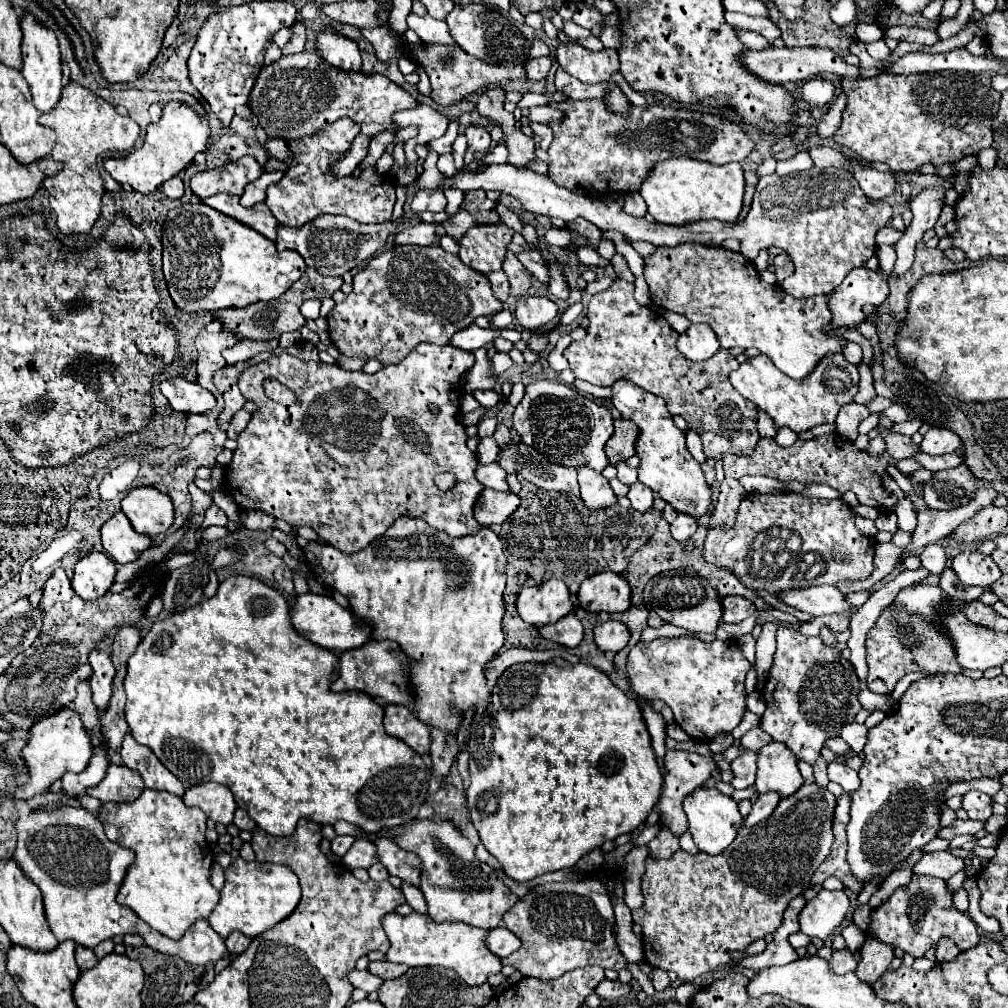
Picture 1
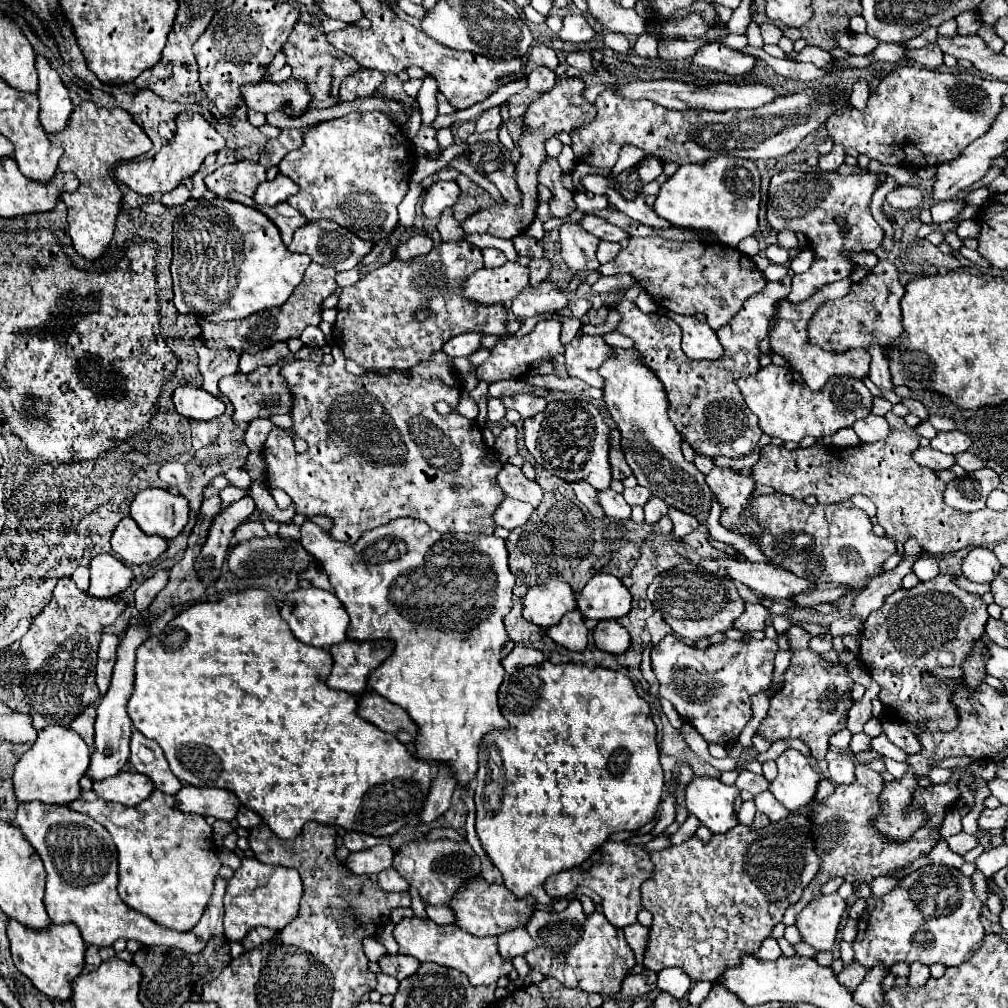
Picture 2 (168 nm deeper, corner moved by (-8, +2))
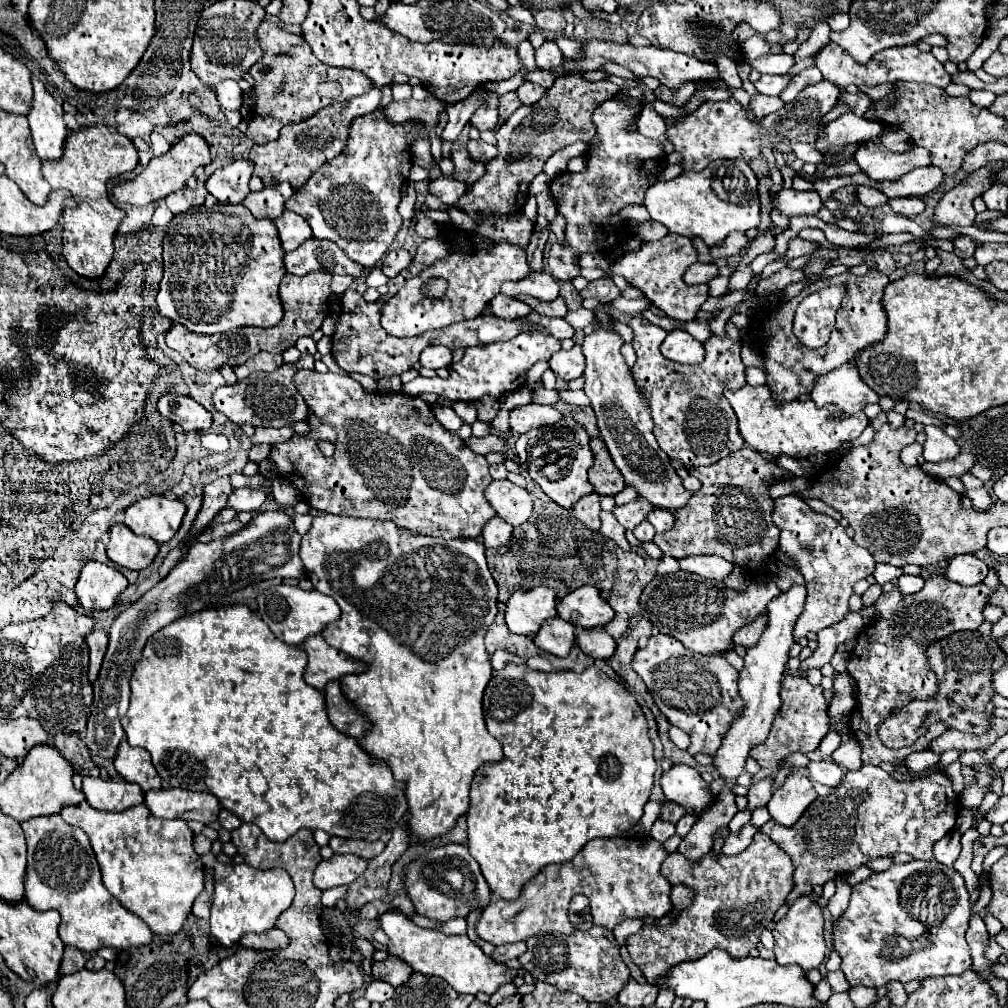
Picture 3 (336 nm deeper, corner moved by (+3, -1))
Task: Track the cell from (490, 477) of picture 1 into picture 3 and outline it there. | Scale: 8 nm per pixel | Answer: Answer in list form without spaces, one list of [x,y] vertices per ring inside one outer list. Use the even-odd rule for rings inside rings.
[[[493,480],[485,490],[485,498],[495,508],[497,516],[509,520],[513,526],[521,526],[533,508],[529,492],[509,480]]]

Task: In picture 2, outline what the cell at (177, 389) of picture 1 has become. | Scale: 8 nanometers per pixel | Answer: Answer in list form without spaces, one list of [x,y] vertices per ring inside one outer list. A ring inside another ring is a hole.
[[[188,385],[178,387],[172,395],[172,401],[180,415],[184,415],[188,419],[196,419],[196,421],[216,419],[226,409],[220,399],[212,397],[204,389],[196,389],[196,387],[188,387]]]

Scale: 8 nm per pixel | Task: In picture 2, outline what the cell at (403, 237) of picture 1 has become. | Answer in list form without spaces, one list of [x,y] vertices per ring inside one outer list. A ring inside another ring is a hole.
[[[418,231],[414,233],[414,237],[408,241],[408,243],[404,243],[404,245],[400,245],[398,247],[398,251],[396,251],[396,257],[400,259],[400,261],[410,261],[412,257],[418,257],[418,255],[428,255],[430,251],[432,251],[432,241],[426,237],[426,235],[420,235]]]

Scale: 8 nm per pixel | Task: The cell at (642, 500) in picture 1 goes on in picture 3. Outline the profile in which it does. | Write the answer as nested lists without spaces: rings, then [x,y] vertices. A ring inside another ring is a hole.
[[[643,520],[639,526],[635,526],[633,534],[637,536],[637,540],[647,542],[647,540],[653,540],[653,536],[655,536],[655,528],[649,524],[649,520]]]

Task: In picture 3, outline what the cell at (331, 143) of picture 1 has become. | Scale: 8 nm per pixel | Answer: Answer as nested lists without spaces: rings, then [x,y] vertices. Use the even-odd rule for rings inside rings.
[[[379,110],[357,116],[349,126],[349,140],[343,152],[313,172],[287,200],[285,208],[303,216],[315,238],[337,242],[353,262],[363,268],[373,268],[389,250],[403,222],[397,204],[409,168],[411,154],[403,126],[389,124]]]

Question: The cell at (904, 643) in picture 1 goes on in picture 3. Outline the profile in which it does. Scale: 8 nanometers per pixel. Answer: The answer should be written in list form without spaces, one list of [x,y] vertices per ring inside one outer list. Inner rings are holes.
[[[931,574],[925,580],[923,590],[917,594],[901,594],[899,590],[891,590],[877,598],[873,604],[877,618],[861,630],[861,636],[857,636],[857,644],[847,664],[847,672],[857,682],[857,714],[861,722],[857,724],[859,730],[853,730],[853,734],[863,748],[863,764],[899,764],[907,754],[927,750],[929,740],[941,736],[947,730],[945,722],[939,720],[929,726],[927,734],[917,738],[915,746],[901,750],[891,750],[879,740],[881,720],[889,718],[911,700],[933,700],[937,696],[939,680],[927,660],[927,648],[953,632],[977,630],[983,622],[981,608],[987,604],[991,590],[993,588],[987,588],[985,584],[961,586],[953,584],[953,580],[947,580],[943,574]]]

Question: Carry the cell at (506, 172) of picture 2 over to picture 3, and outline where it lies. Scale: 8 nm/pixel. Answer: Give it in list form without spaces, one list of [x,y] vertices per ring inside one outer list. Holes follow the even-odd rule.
[[[469,140],[467,152],[473,162],[481,162],[481,164],[487,164],[497,156],[497,148],[493,144],[483,142],[483,140]]]

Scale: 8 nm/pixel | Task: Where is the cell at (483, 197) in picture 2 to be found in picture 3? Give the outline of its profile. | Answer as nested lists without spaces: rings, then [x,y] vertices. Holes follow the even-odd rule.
[[[467,150],[451,152],[451,160],[453,160],[453,164],[455,164],[453,178],[455,178],[455,180],[463,180],[463,182],[467,184],[467,188],[471,188],[471,186],[485,174],[485,166],[483,166],[483,164],[473,164],[473,162],[469,160]]]

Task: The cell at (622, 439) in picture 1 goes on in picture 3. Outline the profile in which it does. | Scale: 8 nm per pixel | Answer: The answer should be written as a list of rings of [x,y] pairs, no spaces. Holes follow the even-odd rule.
[[[593,438],[591,448],[595,454],[595,464],[589,470],[589,482],[593,484],[597,494],[615,496],[617,492],[621,492],[625,488],[623,476],[617,470],[617,466],[613,464],[609,450],[605,448],[605,442],[601,438]]]

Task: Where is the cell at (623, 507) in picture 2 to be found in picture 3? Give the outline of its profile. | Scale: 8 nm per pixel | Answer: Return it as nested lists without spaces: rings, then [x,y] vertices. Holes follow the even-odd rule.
[[[601,512],[601,534],[615,540],[623,550],[629,550],[629,542],[625,538],[625,528],[617,522],[611,512]]]

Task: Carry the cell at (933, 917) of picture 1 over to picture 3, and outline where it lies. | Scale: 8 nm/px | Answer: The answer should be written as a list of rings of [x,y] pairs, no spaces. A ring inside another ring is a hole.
[[[911,860],[907,864],[893,864],[889,870],[879,872],[875,876],[871,876],[869,880],[863,880],[859,884],[853,886],[853,894],[851,894],[851,902],[849,908],[843,912],[843,916],[837,920],[837,928],[833,932],[833,948],[839,952],[839,956],[843,958],[841,970],[847,978],[847,982],[851,986],[871,986],[871,988],[879,988],[885,986],[891,980],[901,980],[901,982],[909,982],[909,980],[923,980],[927,976],[947,976],[947,974],[961,974],[965,970],[971,968],[971,954],[969,954],[969,944],[965,940],[965,932],[969,928],[969,894],[965,888],[965,880],[963,876],[945,864],[939,864],[937,860]]]

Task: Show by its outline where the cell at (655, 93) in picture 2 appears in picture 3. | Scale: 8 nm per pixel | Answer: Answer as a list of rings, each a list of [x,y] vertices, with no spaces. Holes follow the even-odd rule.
[[[753,94],[751,100],[749,100],[749,110],[755,114],[755,118],[763,118],[771,112],[777,112],[781,110],[785,104],[781,102],[781,98],[775,98],[775,96],[765,96],[765,94]]]

